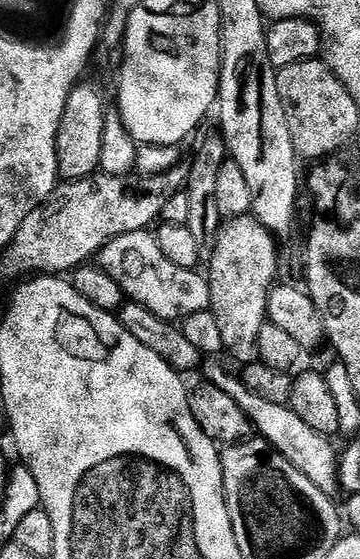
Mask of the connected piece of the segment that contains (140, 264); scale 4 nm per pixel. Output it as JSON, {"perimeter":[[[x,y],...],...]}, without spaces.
{"perimeter":[[[141,229],[111,239],[100,249],[100,259],[100,269],[111,275],[115,283],[119,283],[122,294],[132,304],[147,307],[147,311],[159,319],[180,323],[187,315],[195,315],[210,308],[206,274],[171,263],[171,259],[163,255],[152,232]]]}

